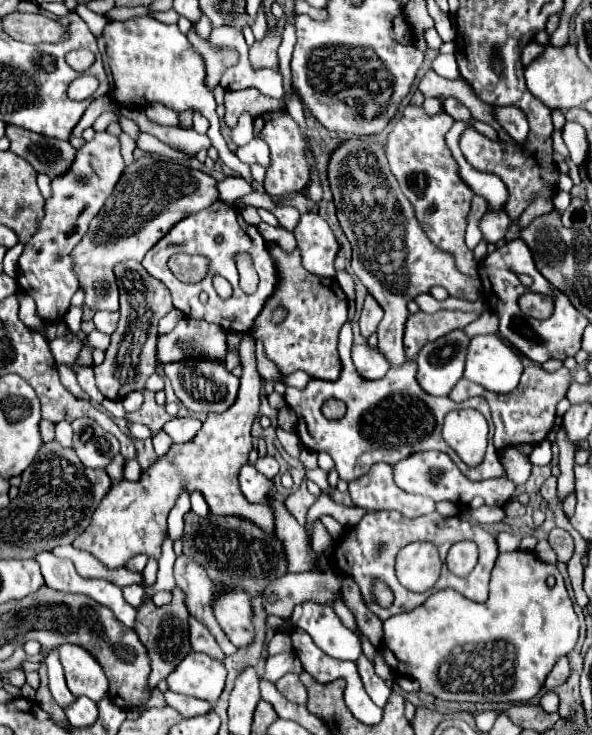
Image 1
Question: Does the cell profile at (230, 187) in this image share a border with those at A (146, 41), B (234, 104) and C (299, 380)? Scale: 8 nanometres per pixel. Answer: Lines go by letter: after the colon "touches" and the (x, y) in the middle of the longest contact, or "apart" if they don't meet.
A: touches (244, 179)
B: apart
C: apart

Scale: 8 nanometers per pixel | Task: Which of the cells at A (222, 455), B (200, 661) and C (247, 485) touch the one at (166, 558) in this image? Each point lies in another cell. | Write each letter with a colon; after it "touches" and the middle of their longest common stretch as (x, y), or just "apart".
A: touches (161, 547)
B: apart
C: apart

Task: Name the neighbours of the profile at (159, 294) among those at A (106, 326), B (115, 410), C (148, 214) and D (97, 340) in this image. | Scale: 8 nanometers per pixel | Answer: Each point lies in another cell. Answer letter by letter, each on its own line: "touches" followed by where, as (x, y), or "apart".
A: touches (117, 323)
B: touches (113, 399)
C: touches (115, 278)
D: touches (109, 342)

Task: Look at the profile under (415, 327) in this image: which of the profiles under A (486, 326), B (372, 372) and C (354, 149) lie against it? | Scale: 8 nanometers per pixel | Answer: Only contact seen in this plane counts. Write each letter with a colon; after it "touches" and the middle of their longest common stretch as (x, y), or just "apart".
A: touches (471, 321)
B: apart
C: touches (403, 337)

